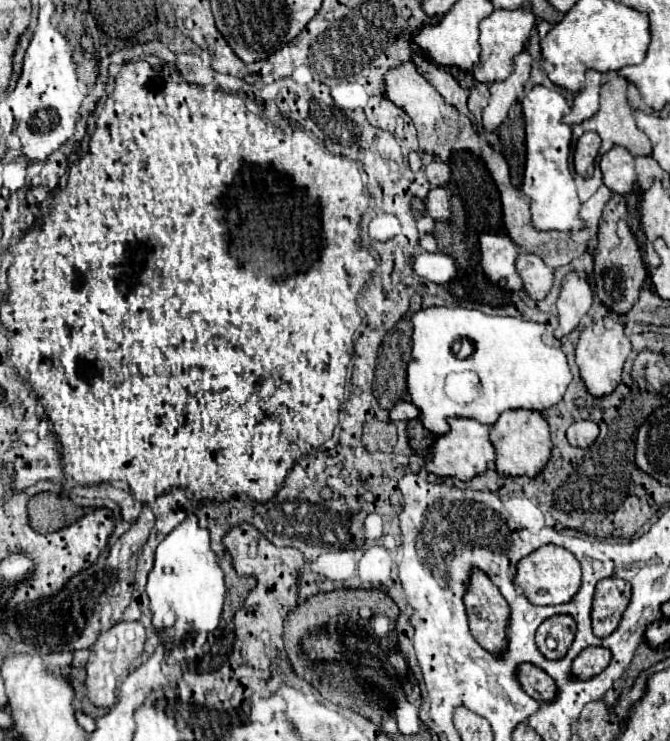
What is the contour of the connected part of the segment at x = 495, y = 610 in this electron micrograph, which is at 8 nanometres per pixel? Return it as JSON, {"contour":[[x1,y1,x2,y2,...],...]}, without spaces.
{"contour":[[474,570,468,594,464,596,470,630,478,644,494,656,506,652,506,628,510,624,510,606,486,574]]}

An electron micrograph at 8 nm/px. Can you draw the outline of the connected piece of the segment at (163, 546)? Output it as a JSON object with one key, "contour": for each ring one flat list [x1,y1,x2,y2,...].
{"contour":[[188,514,186,520,160,542,154,558,154,568,148,574,146,594,150,598,150,610,154,614,154,628,168,632,174,642,184,640,186,634,204,640,210,632,216,630,226,594,224,572,210,548,208,530,198,526,198,518,194,514]]}

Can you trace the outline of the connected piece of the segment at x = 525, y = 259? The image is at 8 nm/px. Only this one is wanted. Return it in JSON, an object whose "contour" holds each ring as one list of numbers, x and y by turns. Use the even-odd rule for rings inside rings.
{"contour":[[520,254,516,260,516,270,524,280,524,290,532,300,542,300,552,288,552,268,544,264,540,256]]}

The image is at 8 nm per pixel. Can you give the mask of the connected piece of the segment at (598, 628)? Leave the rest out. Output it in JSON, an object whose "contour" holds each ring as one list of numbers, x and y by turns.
{"contour":[[606,578,598,582,592,606,592,628,598,638,606,638,618,628,622,612,626,610,626,604,630,604,630,596,632,588,622,578]]}

